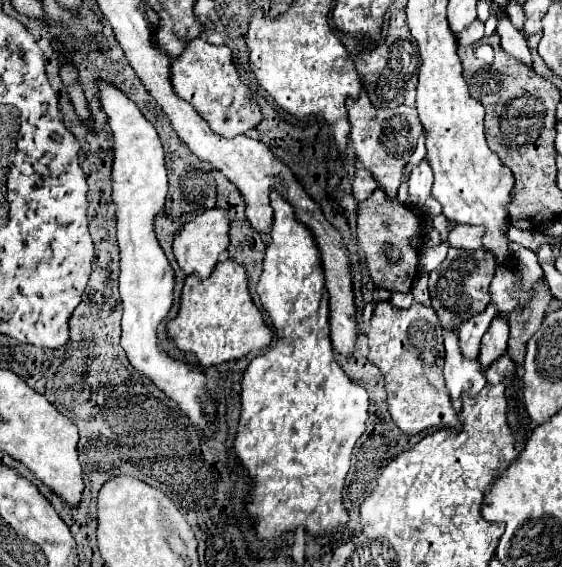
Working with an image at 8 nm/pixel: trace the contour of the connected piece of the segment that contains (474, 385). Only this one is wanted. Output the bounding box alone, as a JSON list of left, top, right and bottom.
[444,333,486,401]

